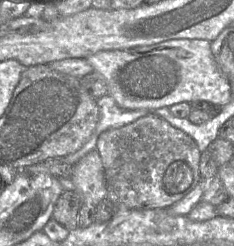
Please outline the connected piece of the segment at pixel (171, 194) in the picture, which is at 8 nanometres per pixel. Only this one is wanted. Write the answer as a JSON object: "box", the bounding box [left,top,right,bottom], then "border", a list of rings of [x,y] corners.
{"box":[96,113,201,208],"border":[[[152,113],[120,128],[104,131],[98,138],[96,150],[105,172],[107,198],[117,208],[169,208],[201,180],[201,152],[195,140]]]}

